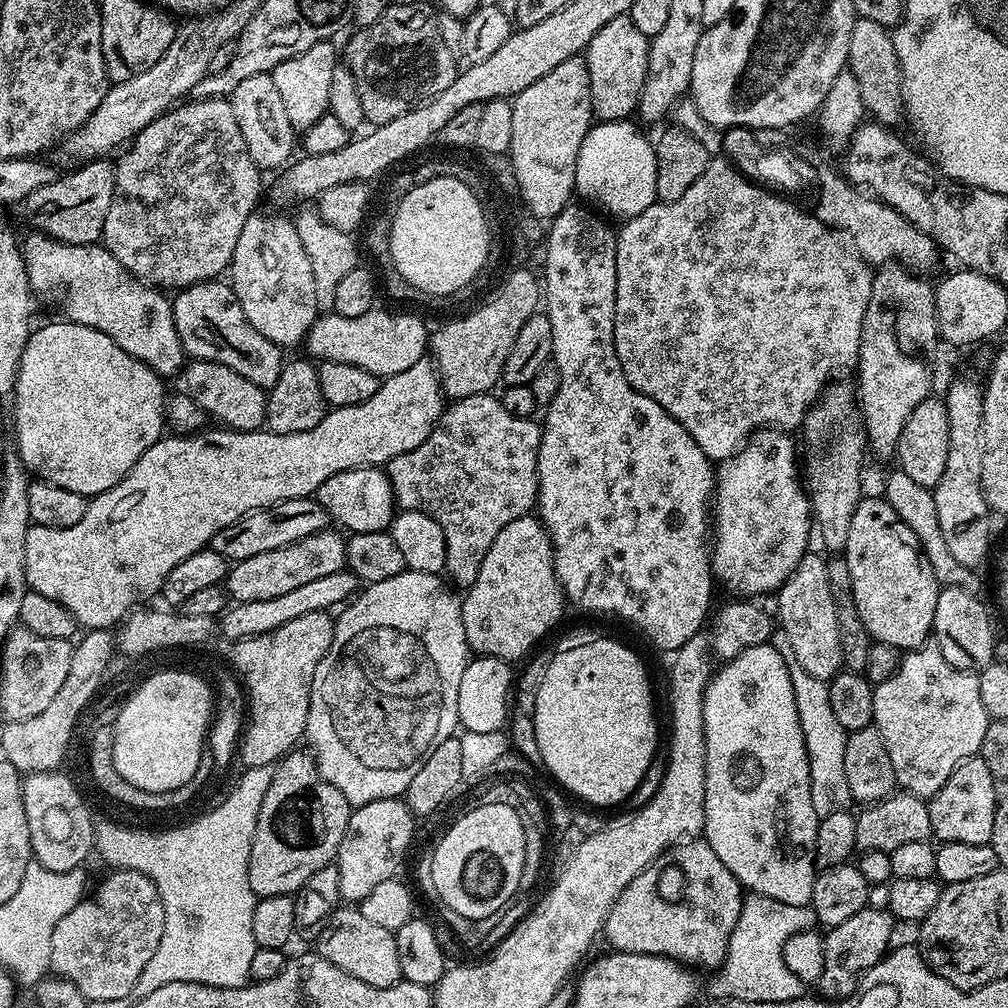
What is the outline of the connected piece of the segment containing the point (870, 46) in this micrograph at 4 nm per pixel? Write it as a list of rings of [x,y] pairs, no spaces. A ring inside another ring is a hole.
[[[857,18],[854,30],[850,30],[850,50],[846,68],[854,74],[862,94],[865,113],[873,121],[885,126],[904,124],[904,95],[902,94],[902,76],[898,66],[898,54],[894,50],[892,32],[870,18]]]

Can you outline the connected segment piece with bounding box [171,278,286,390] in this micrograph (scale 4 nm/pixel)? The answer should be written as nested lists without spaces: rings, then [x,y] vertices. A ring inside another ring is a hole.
[[[217,278],[204,280],[200,284],[191,284],[189,288],[179,289],[171,297],[174,326],[177,327],[178,338],[181,339],[184,351],[192,360],[209,360],[218,362],[222,366],[230,366],[230,370],[238,370],[242,378],[250,378],[254,386],[265,390],[272,388],[274,382],[278,382],[278,374],[282,374],[286,363],[286,356],[280,353],[283,352],[281,345],[270,342],[266,334],[258,334],[258,330],[250,326],[246,310],[242,310],[231,283],[224,281],[223,284],[222,281],[223,279]]]

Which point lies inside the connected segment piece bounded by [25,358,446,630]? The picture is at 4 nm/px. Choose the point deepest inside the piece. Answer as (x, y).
(186, 487)

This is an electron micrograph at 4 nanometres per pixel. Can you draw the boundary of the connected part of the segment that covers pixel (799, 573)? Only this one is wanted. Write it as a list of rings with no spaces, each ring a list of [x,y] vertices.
[[[815,550],[805,552],[798,566],[775,593],[774,599],[779,627],[790,637],[790,646],[800,665],[814,674],[814,678],[825,682],[831,680],[844,668],[844,659],[842,642],[838,638],[838,614],[830,594],[828,560],[820,557]]]

